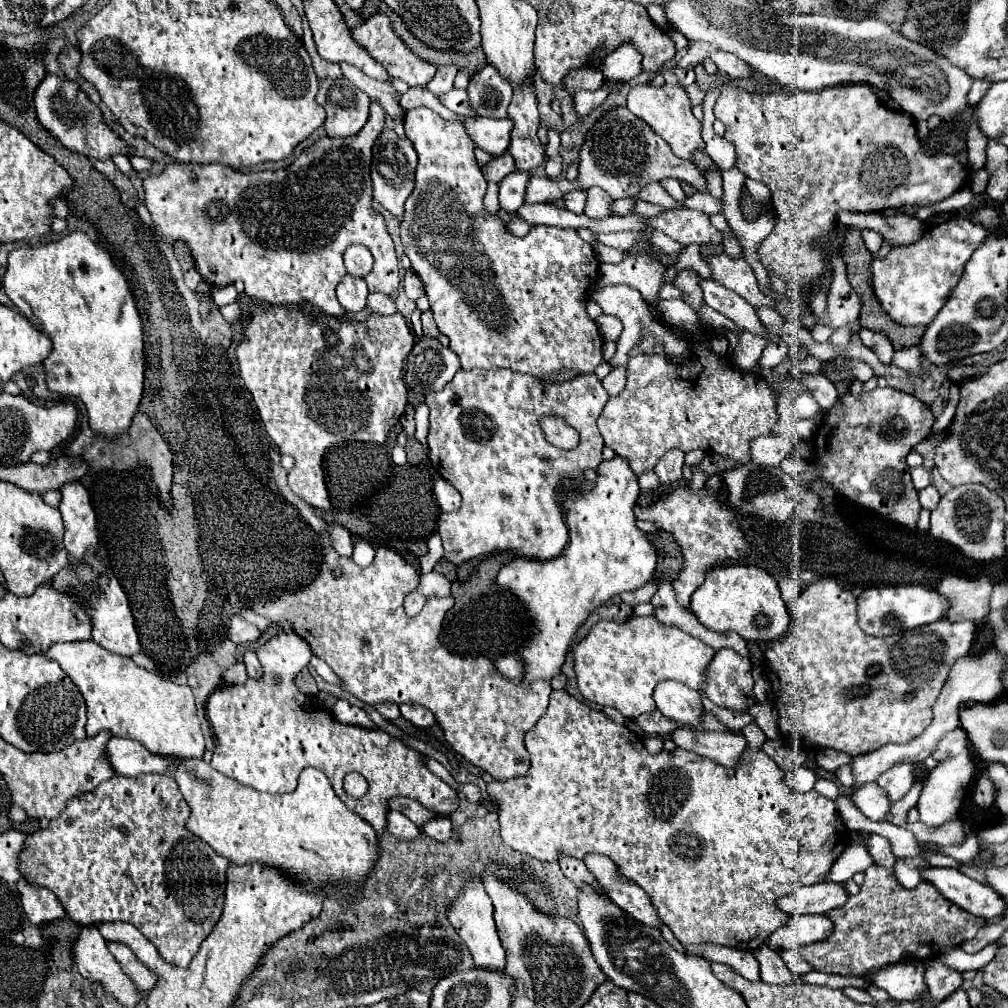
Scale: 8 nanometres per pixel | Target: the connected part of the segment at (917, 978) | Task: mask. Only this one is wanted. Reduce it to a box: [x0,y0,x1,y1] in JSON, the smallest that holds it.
[874,959,926,1001]

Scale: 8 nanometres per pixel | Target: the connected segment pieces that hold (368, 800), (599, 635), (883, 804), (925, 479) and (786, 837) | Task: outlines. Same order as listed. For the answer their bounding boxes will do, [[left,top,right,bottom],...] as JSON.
[[206,633,456,839],[574,617,716,721],[850,783,892,821],[912,467,930,491],[488,691,850,951]]

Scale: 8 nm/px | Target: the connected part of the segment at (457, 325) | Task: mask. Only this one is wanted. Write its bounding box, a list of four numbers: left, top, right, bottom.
[400,107,604,377]

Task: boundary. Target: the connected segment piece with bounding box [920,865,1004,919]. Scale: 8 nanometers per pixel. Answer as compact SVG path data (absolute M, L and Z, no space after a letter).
M922 867L922 881L930 883L940 891L940 895L960 909L984 917L994 919L1004 915L1004 901L996 895L988 885L978 883L954 867Z

